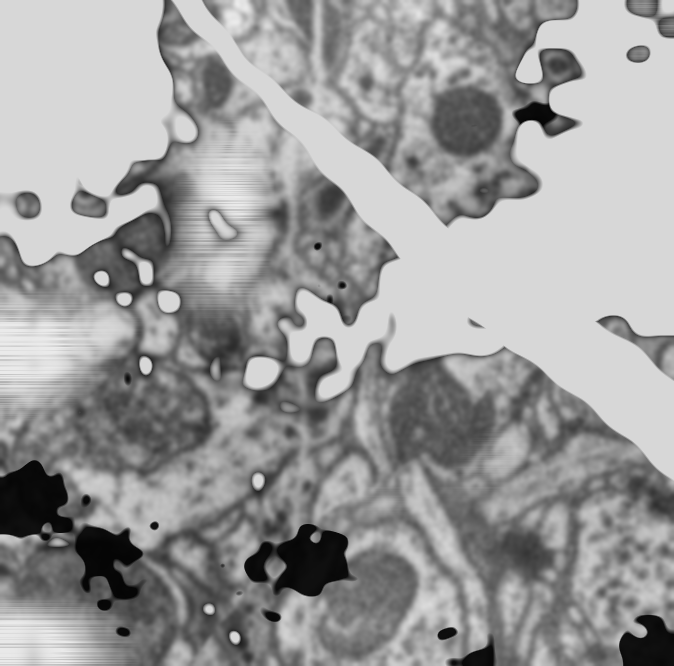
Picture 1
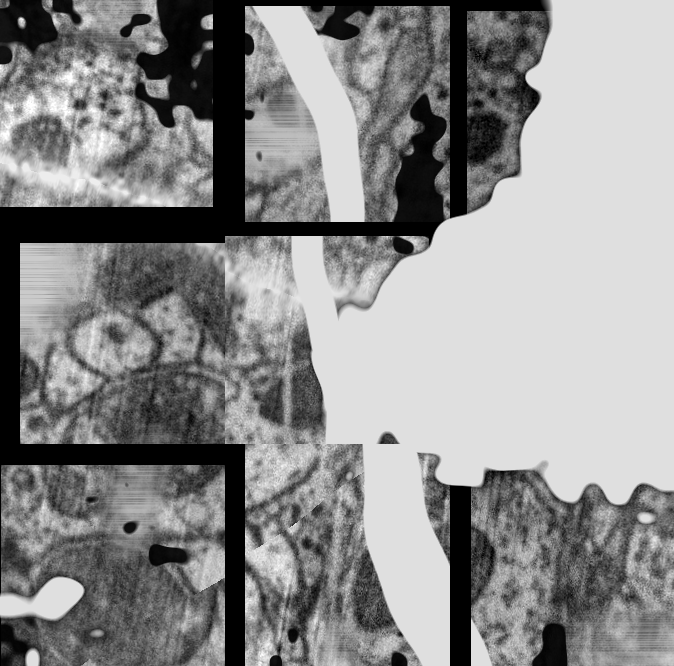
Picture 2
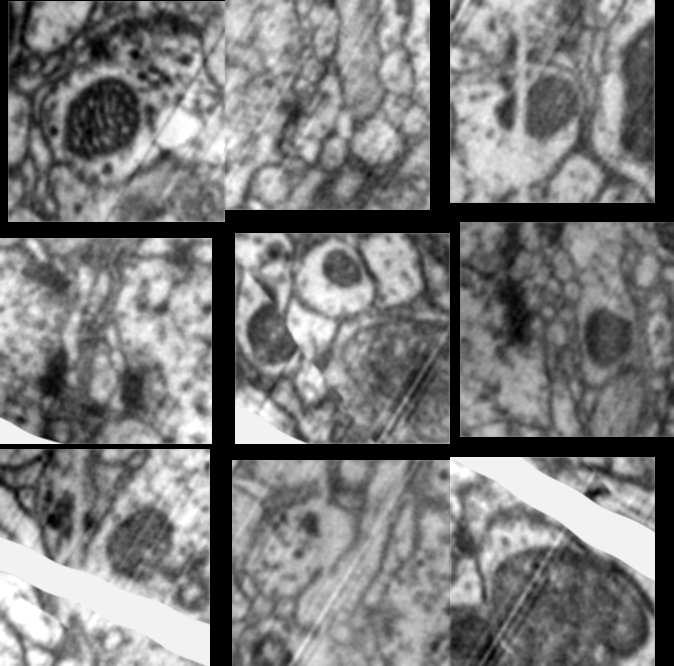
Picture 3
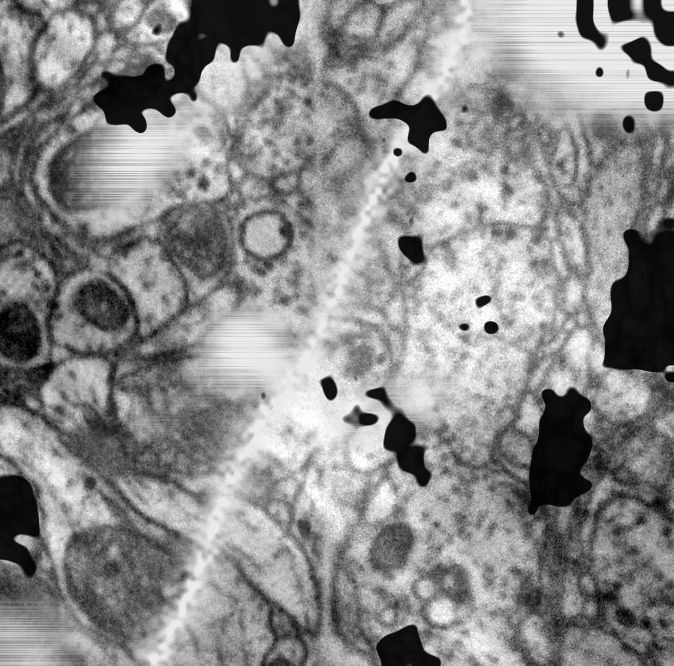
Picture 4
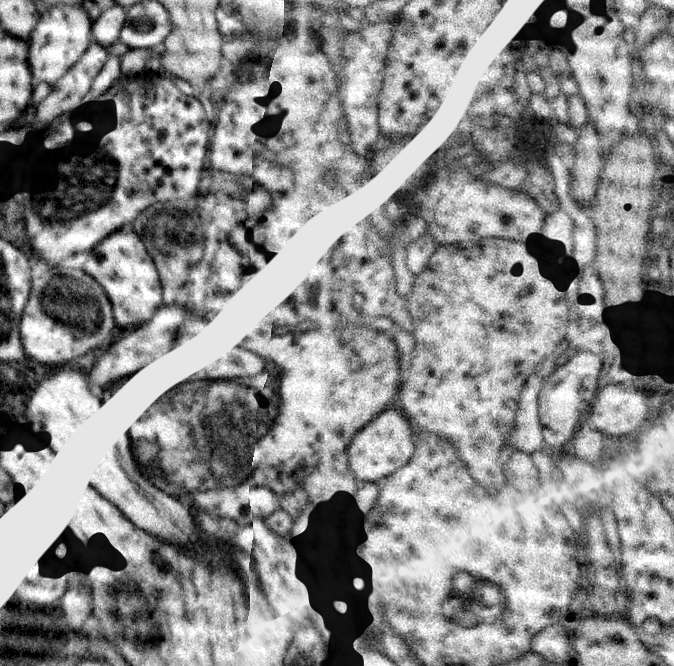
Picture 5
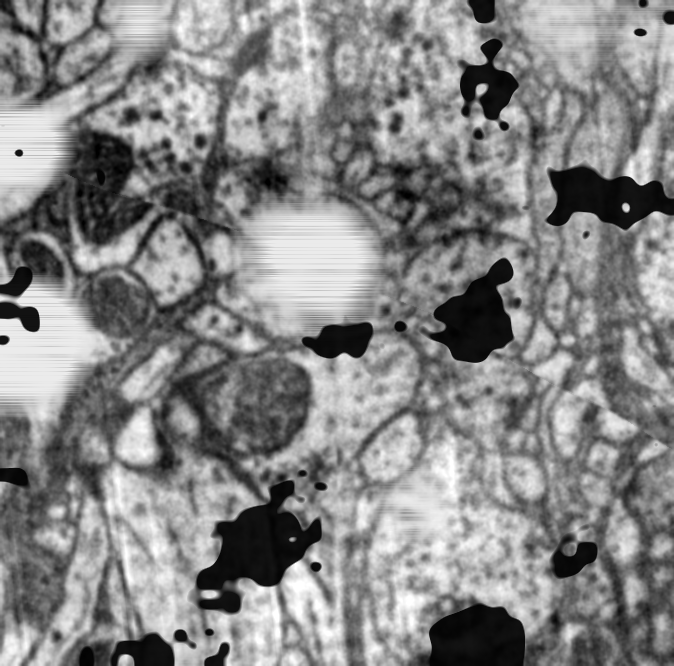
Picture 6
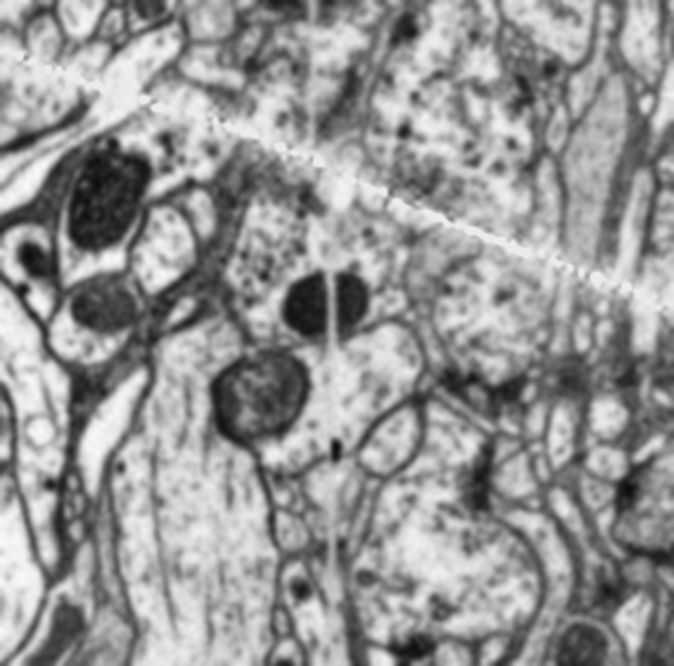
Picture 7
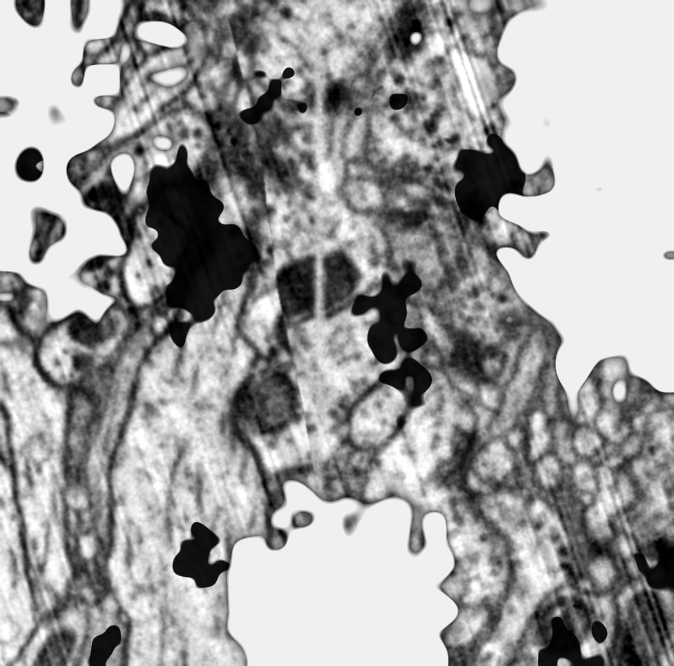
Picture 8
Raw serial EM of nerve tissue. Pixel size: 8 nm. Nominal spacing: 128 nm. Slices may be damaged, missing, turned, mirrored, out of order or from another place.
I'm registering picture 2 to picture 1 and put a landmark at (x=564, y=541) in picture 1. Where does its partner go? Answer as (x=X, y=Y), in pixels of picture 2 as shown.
(x=623, y=529)

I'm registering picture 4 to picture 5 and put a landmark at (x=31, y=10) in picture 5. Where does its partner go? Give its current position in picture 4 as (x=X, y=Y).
(x=47, y=4)

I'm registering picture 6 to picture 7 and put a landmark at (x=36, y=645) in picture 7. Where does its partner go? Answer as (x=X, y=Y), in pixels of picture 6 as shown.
(x=42, y=648)

